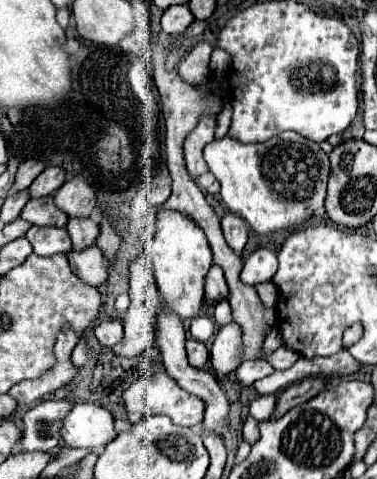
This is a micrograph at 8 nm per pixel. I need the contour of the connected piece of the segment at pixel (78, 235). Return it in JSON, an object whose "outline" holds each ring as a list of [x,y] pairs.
{"outline":[[[69,219],[67,231],[73,241],[73,251],[91,247],[99,235],[99,225],[93,219]]]}

